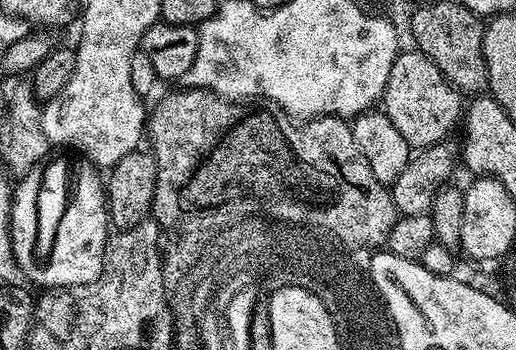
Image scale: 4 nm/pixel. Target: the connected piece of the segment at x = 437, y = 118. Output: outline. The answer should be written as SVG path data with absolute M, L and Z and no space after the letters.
M419 50L401 51L394 66L390 66L390 78L384 87L382 111L394 122L398 134L406 138L409 149L423 150L449 139L448 131L462 120L461 93L434 66L426 53Z

